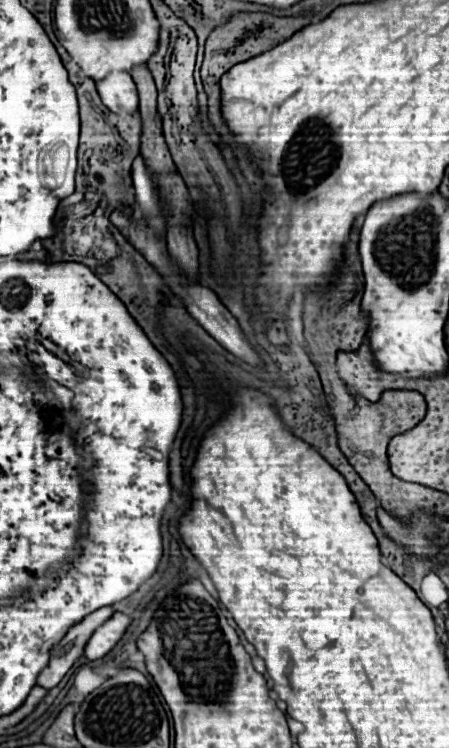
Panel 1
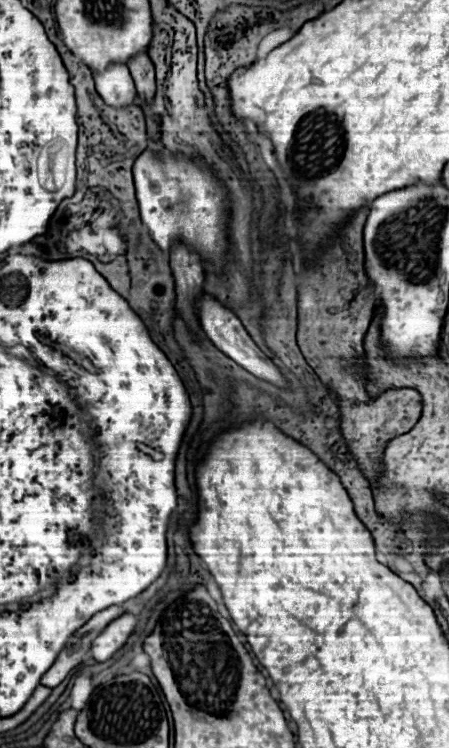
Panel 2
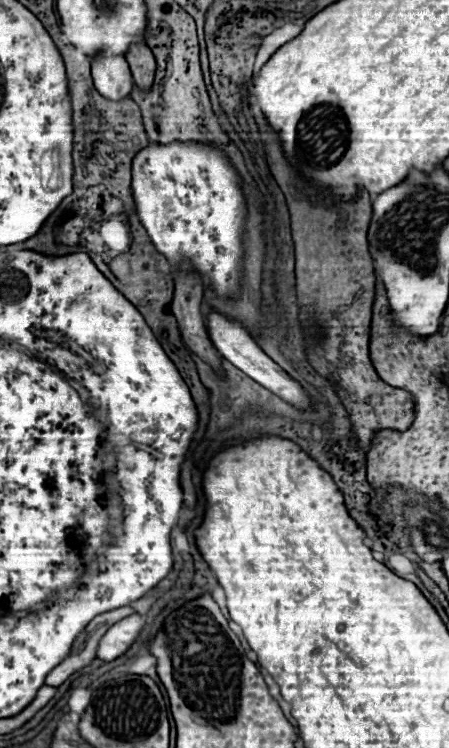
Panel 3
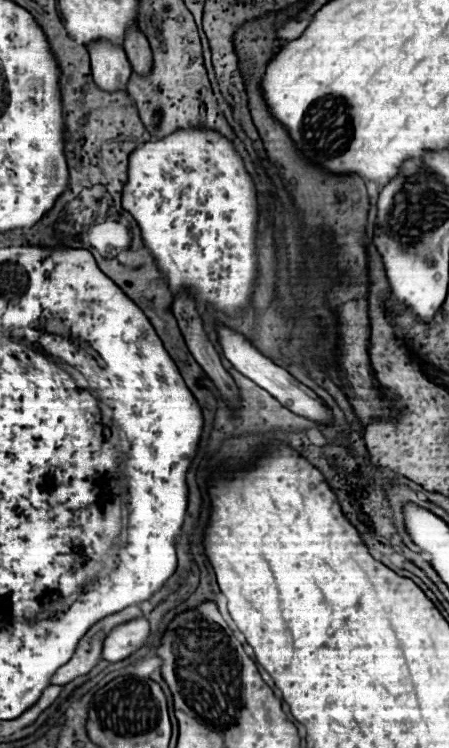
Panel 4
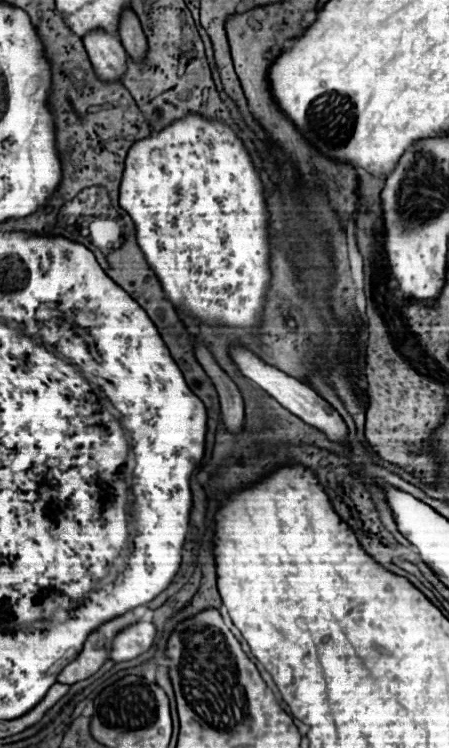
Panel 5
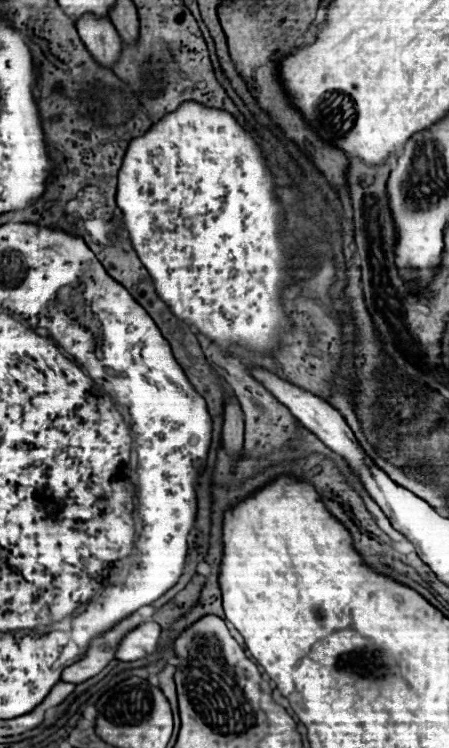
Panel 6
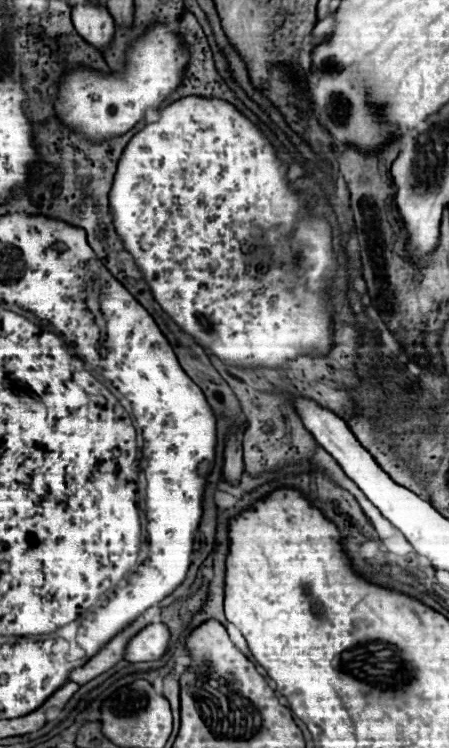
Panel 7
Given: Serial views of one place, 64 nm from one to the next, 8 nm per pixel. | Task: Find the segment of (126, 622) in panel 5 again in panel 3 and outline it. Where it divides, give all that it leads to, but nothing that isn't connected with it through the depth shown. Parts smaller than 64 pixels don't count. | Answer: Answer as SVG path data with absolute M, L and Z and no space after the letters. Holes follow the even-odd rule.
M124 606L120 610L110 610L108 614L98 614L78 636L76 642L72 644L72 650L68 654L68 658L64 658L64 662L60 662L60 666L56 666L48 678L44 680L46 686L60 686L70 674L74 674L76 670L88 666L94 658L96 658L96 646L100 642L100 638L104 636L104 632L116 624L118 620L126 618L134 614L134 610L130 606Z

